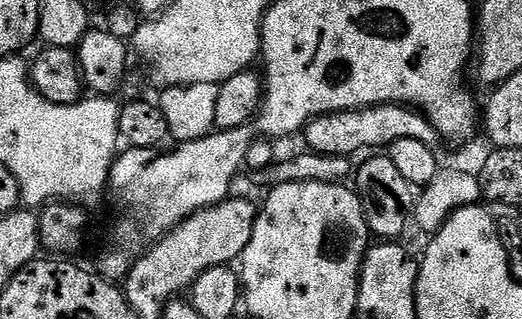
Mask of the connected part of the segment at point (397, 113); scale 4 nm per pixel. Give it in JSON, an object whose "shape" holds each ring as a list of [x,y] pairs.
{"shape":[[[399,103],[369,105],[363,109],[343,109],[340,113],[323,113],[304,126],[303,137],[308,144],[305,146],[313,153],[347,158],[351,158],[352,153],[358,152],[359,149],[383,150],[398,139],[418,139],[418,143],[433,147],[439,146],[442,141],[439,131],[429,123],[423,113]]]}

